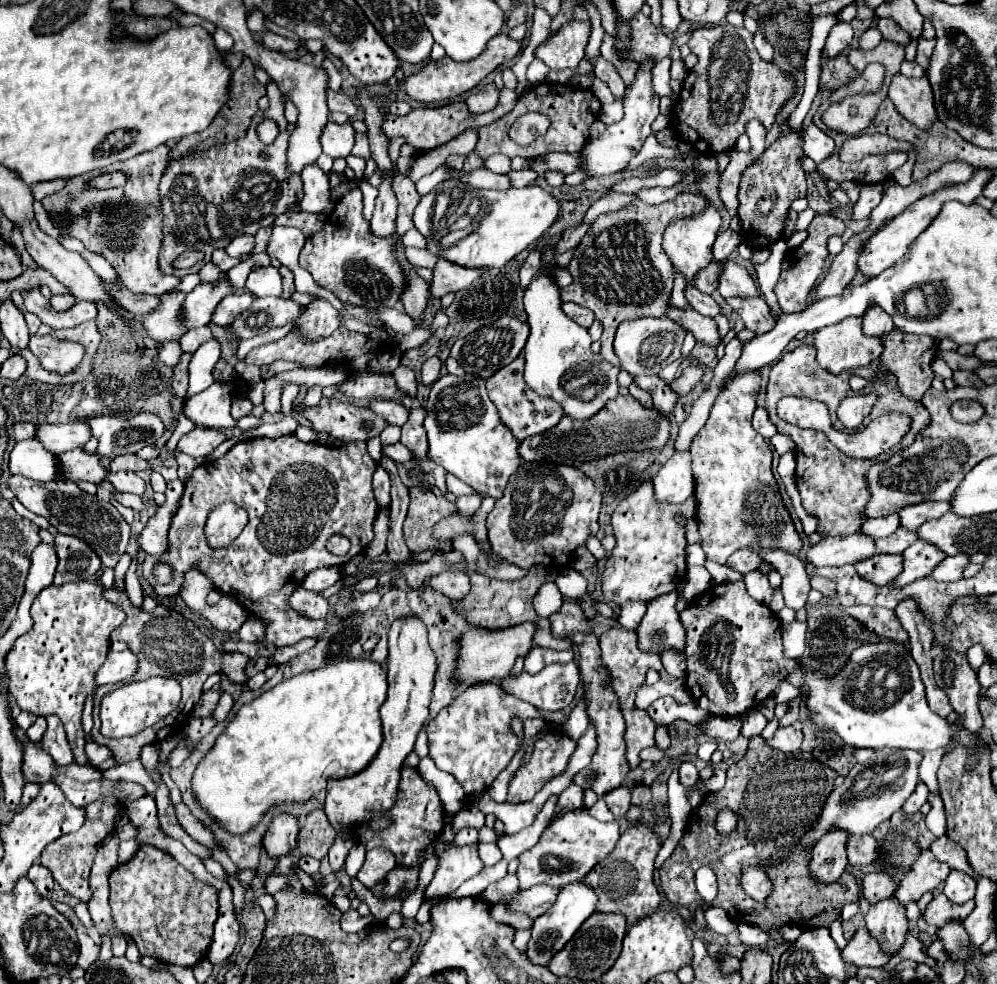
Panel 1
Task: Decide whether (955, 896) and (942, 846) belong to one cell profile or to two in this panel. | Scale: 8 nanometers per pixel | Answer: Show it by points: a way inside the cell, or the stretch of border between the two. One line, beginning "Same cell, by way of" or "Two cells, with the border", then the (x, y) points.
Two cells, with the border (952, 870), (964, 872), (965, 874), (971, 876), (971, 878), (974, 878), (976, 881), (978, 881)

